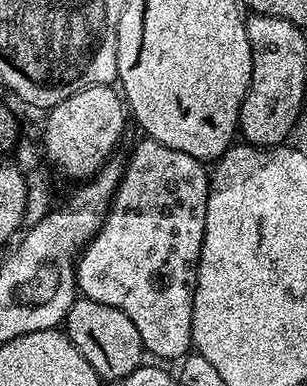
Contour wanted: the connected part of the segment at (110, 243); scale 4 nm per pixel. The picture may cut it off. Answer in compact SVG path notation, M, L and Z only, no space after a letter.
M141 139L133 154L128 154L125 174L103 227L81 250L76 263L80 296L123 311L123 315L135 323L142 346L173 362L190 352L193 344L193 292L205 234L209 179L206 166L191 155L183 155L183 151L175 151L175 147L163 147L158 141Z

